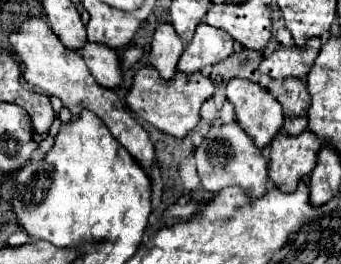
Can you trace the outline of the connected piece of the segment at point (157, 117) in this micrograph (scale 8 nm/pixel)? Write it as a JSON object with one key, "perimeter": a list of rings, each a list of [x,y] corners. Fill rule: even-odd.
{"perimeter":[[[141,67],[133,77],[133,87],[127,93],[127,105],[131,111],[157,127],[159,131],[183,139],[199,123],[199,107],[213,95],[213,81],[201,73],[183,75],[175,73],[171,81],[165,81],[153,67]]]}

